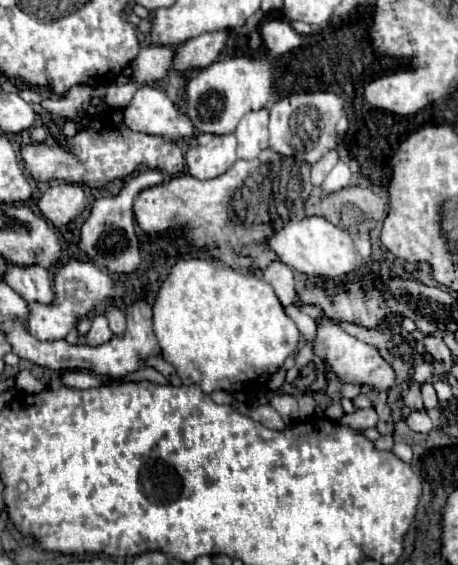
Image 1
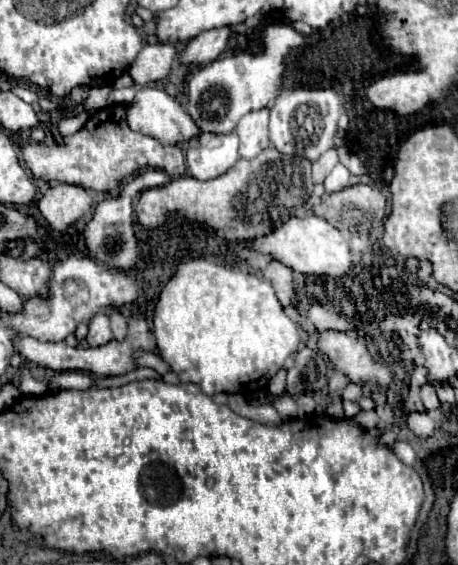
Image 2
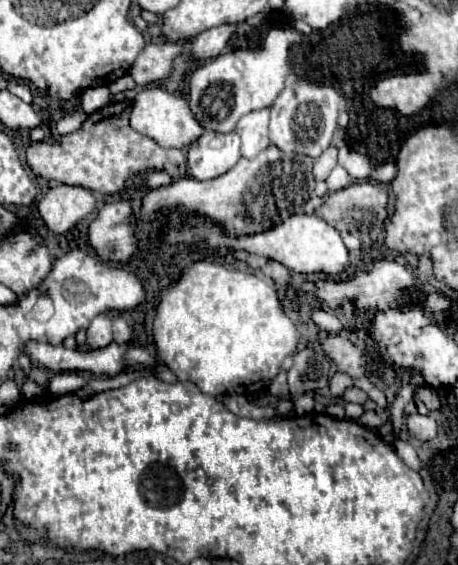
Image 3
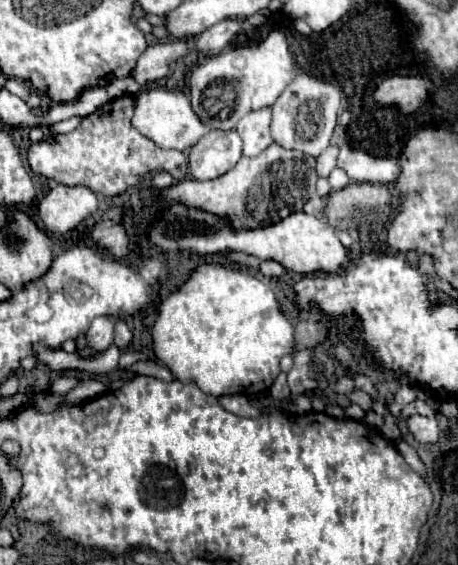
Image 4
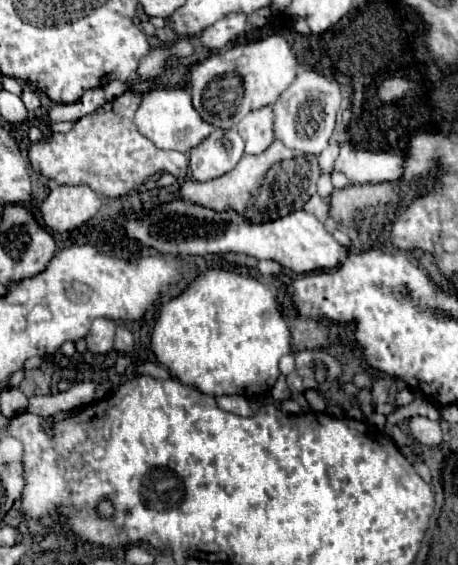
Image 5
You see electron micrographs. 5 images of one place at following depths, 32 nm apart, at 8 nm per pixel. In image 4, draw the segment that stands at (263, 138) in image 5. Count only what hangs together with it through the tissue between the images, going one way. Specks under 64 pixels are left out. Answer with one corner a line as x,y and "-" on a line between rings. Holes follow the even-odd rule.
260,108
260,110
246,114
238,122
236,130
244,142
244,154
246,156
258,156
262,150
266,150
272,144
270,120
272,120
272,110

